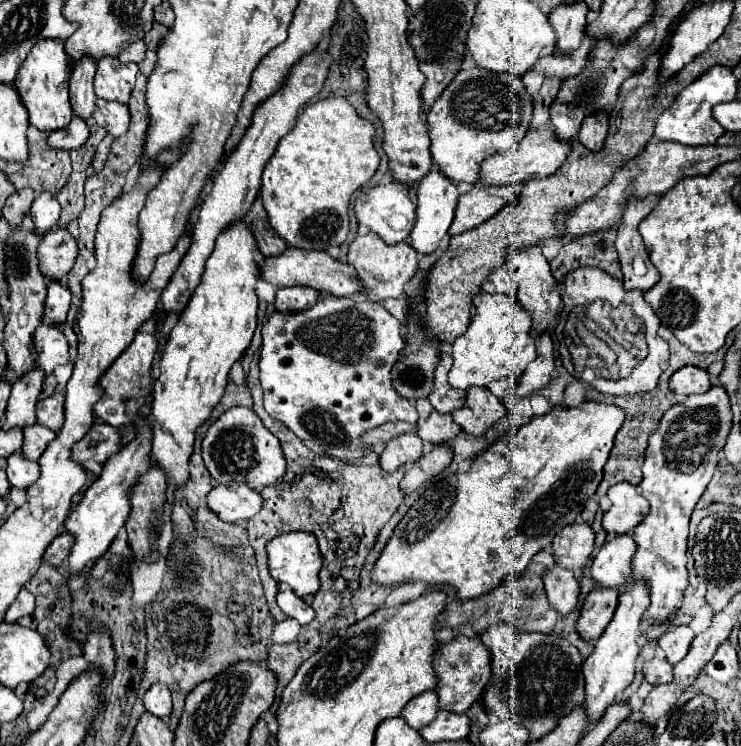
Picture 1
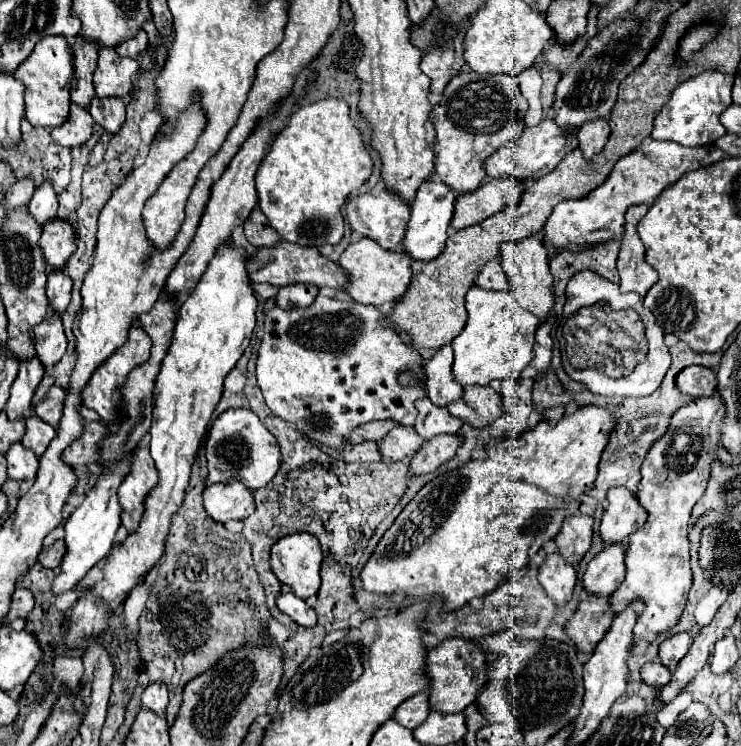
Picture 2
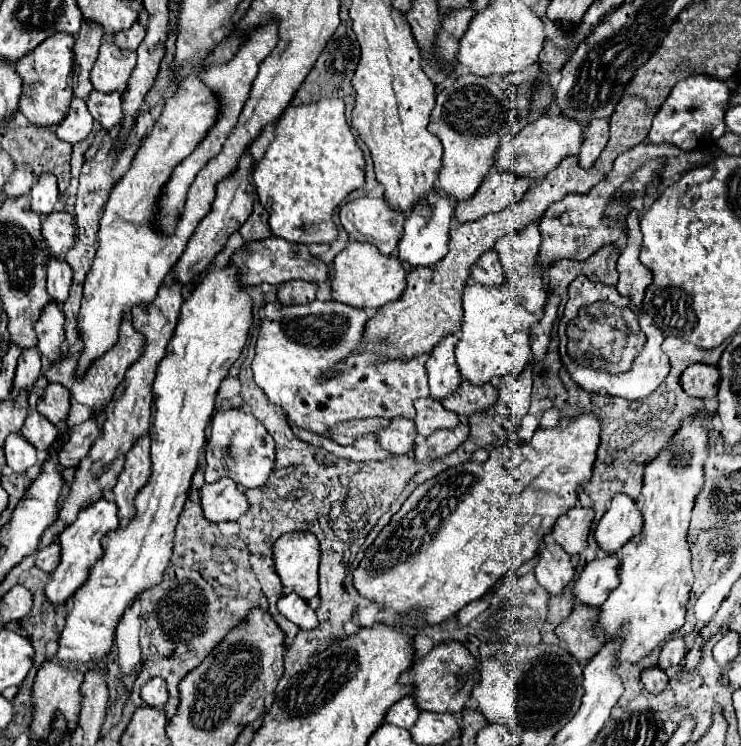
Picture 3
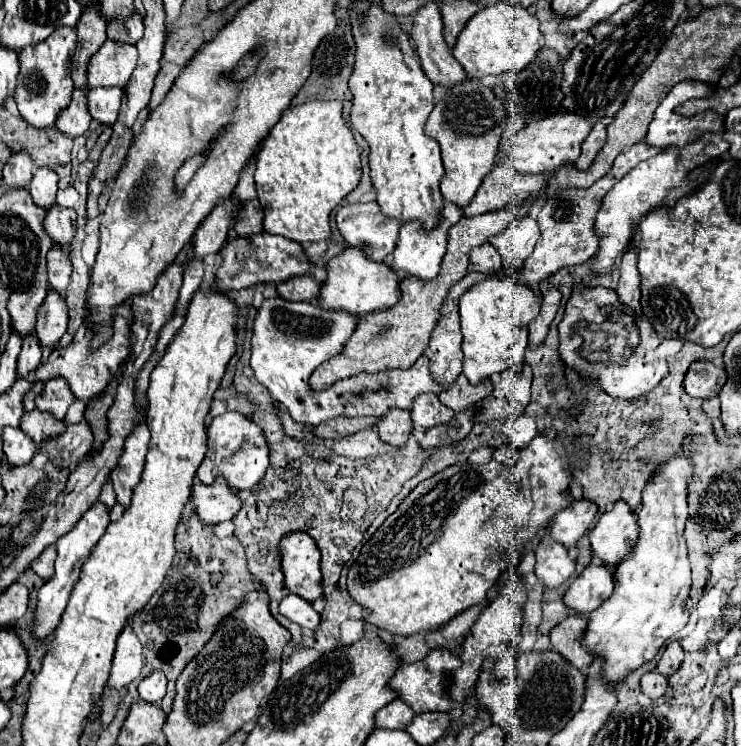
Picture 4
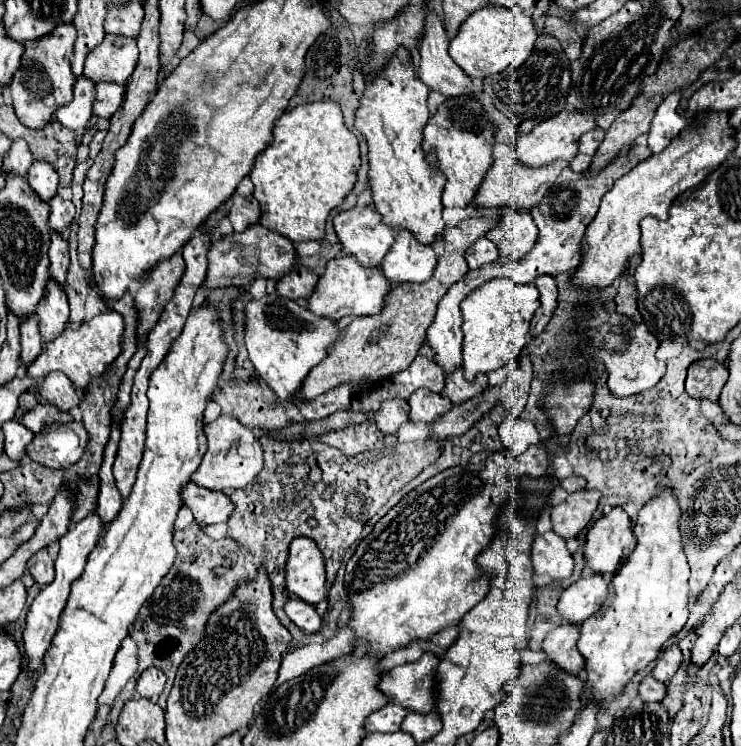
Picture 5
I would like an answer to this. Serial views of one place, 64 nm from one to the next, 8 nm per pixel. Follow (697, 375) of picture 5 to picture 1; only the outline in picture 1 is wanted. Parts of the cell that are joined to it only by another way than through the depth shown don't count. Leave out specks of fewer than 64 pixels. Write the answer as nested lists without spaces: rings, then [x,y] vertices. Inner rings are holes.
[[[684,366],[684,368],[676,370],[676,372],[670,376],[668,386],[670,386],[670,390],[672,390],[678,398],[682,398],[682,396],[706,392],[706,390],[712,386],[712,382],[710,382],[706,370],[696,368],[696,366]]]

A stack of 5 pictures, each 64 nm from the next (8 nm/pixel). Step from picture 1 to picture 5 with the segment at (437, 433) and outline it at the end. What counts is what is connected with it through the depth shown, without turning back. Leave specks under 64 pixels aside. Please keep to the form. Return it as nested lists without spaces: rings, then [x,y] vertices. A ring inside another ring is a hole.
[[[426,388],[416,390],[410,396],[408,404],[410,404],[410,420],[414,424],[418,424],[418,422],[432,424],[440,416],[450,412],[450,408],[452,408],[452,402],[448,402],[448,398],[444,398],[440,394],[434,394],[434,392],[428,392]]]

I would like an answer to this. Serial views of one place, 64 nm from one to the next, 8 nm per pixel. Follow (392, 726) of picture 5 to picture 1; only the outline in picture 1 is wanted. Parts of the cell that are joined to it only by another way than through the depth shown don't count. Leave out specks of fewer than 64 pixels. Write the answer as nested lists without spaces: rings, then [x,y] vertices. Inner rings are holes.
[[[428,690],[428,692],[422,692],[420,696],[412,698],[408,702],[408,706],[402,710],[402,716],[406,718],[406,722],[412,728],[420,730],[420,728],[428,726],[436,718],[438,710],[440,710],[440,706],[438,706],[436,690]]]

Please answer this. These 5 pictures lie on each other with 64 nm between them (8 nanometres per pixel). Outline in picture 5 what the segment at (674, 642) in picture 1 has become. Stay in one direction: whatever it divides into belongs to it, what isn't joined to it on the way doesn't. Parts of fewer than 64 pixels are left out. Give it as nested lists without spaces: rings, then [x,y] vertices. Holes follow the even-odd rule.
[[[672,644],[662,652],[656,668],[652,670],[652,676],[662,682],[668,682],[680,668],[680,664],[682,664],[682,650],[676,644]]]

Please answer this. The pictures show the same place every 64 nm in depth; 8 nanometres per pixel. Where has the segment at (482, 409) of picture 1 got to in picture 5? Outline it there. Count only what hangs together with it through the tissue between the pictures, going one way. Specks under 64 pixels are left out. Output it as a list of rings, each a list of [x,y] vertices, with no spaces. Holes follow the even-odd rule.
[[[458,368],[456,372],[452,372],[452,376],[446,376],[446,386],[442,396],[448,396],[448,400],[458,406],[470,398],[474,398],[476,394],[484,392],[488,388],[488,376],[480,374],[476,376],[474,382],[468,382],[462,374],[462,368]]]

